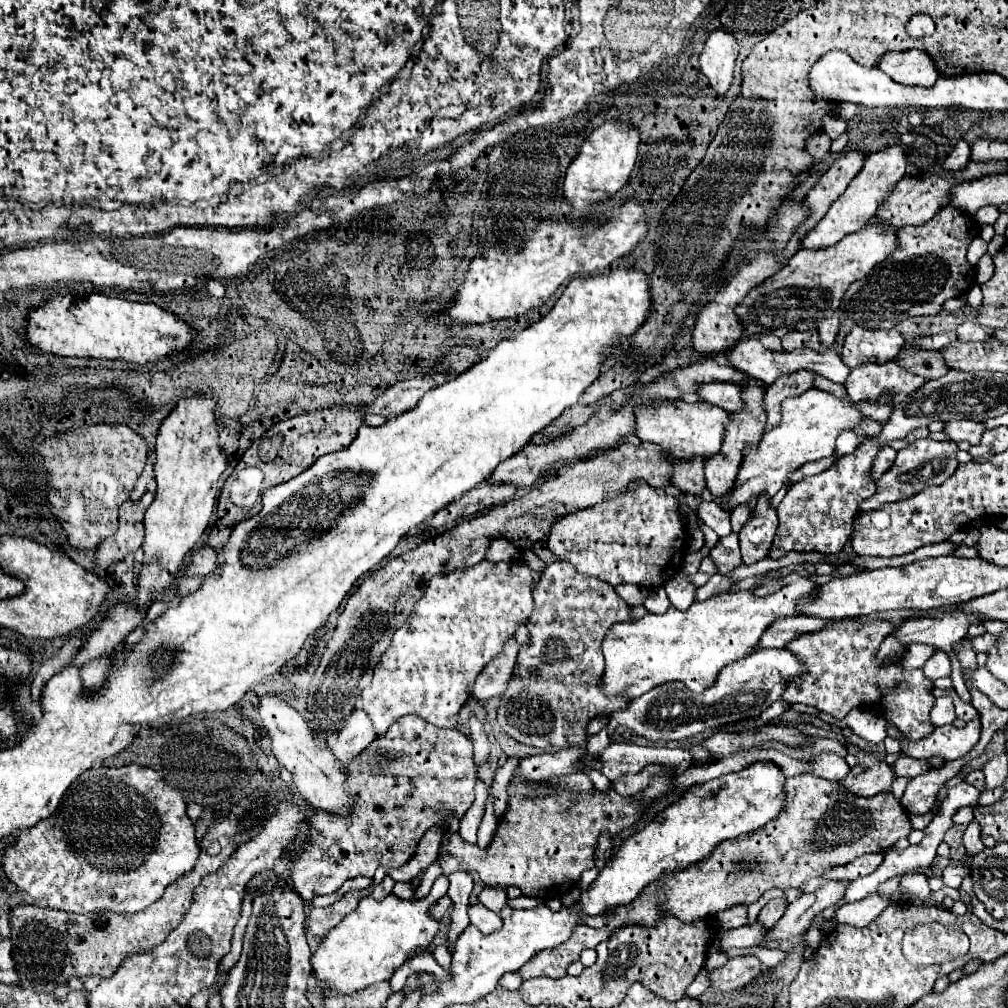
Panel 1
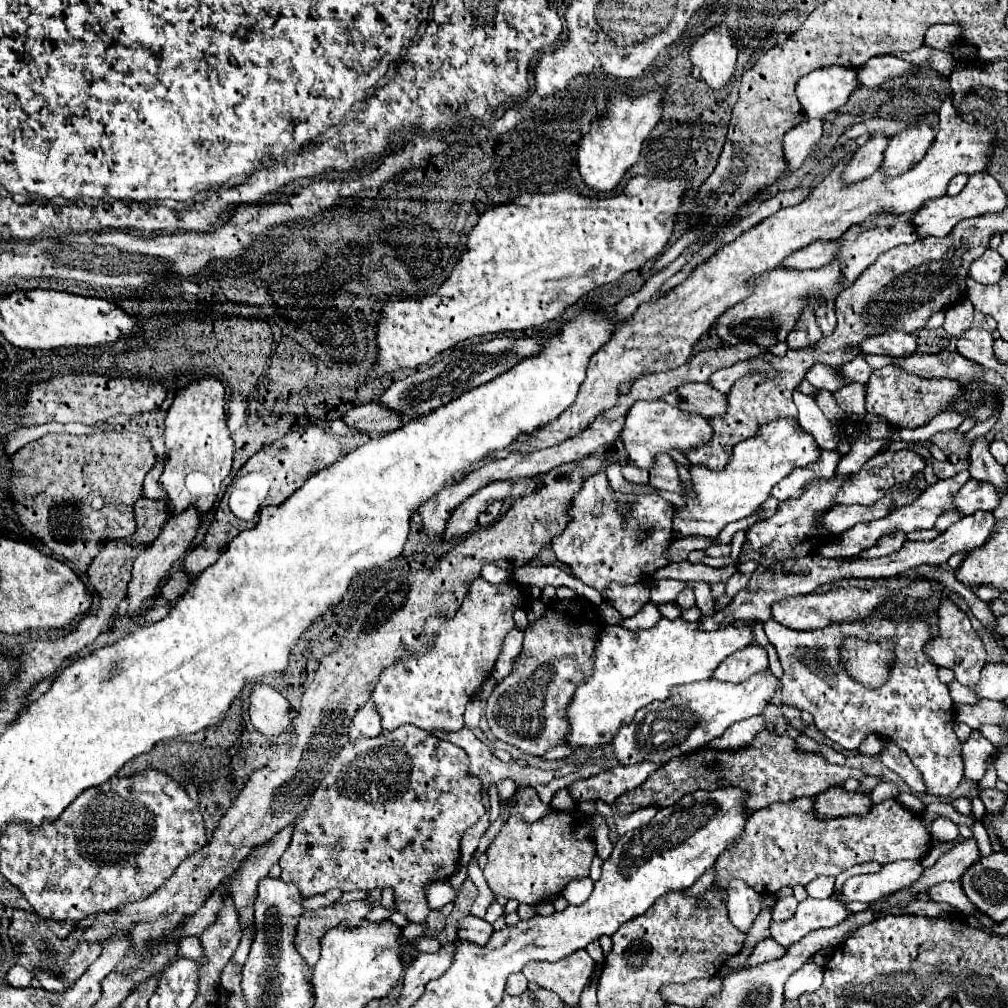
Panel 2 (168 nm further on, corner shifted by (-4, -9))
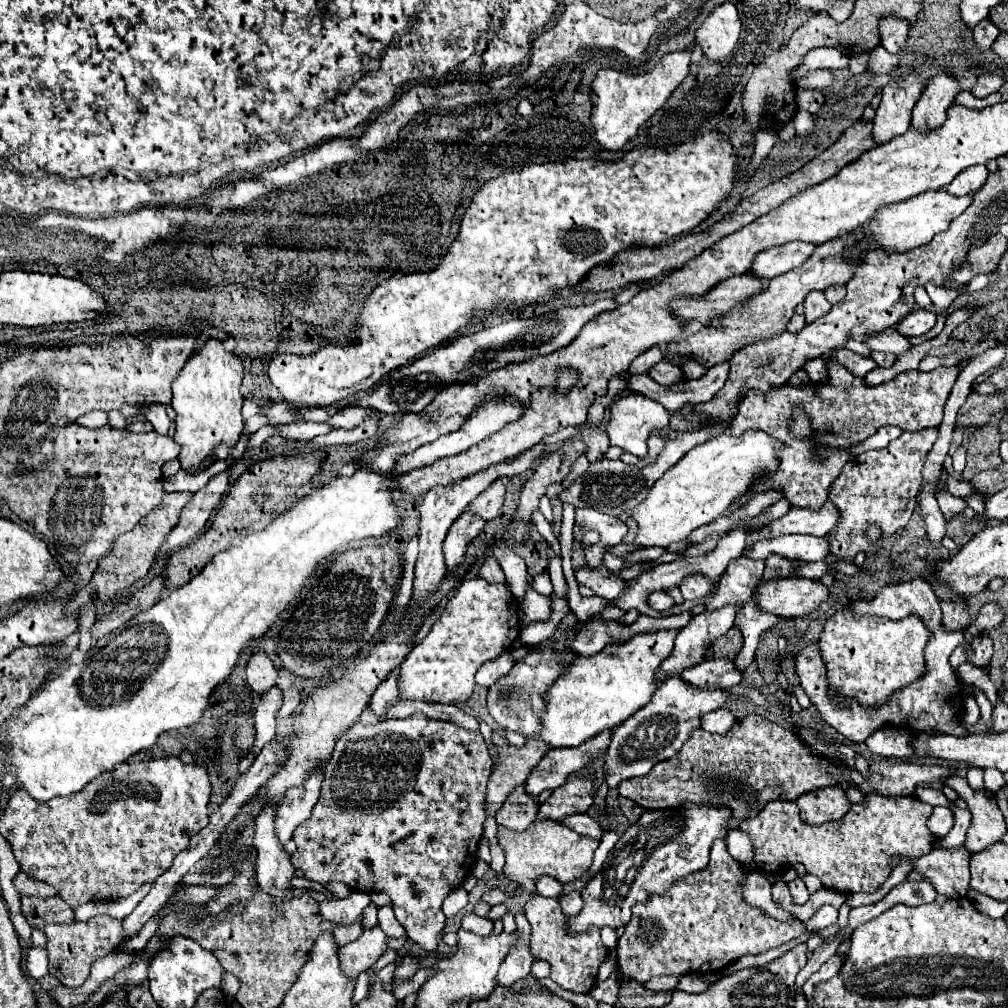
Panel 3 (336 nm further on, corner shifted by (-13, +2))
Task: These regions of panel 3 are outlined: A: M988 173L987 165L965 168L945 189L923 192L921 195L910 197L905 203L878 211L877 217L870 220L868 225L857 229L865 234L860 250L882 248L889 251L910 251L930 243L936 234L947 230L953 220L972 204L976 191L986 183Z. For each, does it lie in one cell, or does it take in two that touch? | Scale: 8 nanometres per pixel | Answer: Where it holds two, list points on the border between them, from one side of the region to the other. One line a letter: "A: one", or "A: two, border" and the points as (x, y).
A: two, border (944, 189), (959, 196), (967, 192), (974, 193)

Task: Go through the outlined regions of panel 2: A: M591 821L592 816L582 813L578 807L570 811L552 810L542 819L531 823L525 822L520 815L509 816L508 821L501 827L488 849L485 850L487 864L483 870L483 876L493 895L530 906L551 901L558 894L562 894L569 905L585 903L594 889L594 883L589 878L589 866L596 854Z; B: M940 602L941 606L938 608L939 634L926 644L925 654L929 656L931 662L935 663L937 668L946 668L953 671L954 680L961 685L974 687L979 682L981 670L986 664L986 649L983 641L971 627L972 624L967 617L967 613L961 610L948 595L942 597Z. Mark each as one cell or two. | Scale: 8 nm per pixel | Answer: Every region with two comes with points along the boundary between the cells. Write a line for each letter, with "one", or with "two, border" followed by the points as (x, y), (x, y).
A: two, border (588, 876), (574, 878), (564, 887), (561, 891), (562, 893)
B: one

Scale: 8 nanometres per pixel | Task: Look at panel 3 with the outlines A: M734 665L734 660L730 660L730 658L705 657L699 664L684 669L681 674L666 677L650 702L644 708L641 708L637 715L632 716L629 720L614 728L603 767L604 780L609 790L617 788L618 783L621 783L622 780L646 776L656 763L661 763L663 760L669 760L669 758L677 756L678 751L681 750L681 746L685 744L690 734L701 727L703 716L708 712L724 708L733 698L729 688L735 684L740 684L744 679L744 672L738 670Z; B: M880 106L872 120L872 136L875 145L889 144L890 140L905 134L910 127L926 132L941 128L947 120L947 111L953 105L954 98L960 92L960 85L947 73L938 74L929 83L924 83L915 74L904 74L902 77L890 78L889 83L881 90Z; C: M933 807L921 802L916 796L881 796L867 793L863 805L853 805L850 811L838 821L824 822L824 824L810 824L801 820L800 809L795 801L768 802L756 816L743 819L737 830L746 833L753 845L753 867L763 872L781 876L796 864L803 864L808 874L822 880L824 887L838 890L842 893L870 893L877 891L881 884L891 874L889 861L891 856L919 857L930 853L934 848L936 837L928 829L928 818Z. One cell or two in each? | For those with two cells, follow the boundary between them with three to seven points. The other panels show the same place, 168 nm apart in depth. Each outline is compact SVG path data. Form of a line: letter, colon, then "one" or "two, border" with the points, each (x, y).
A: two, border (678, 675), (698, 687), (722, 687), (728, 689)
B: two, border (926, 84), (913, 105), (911, 126)
C: one

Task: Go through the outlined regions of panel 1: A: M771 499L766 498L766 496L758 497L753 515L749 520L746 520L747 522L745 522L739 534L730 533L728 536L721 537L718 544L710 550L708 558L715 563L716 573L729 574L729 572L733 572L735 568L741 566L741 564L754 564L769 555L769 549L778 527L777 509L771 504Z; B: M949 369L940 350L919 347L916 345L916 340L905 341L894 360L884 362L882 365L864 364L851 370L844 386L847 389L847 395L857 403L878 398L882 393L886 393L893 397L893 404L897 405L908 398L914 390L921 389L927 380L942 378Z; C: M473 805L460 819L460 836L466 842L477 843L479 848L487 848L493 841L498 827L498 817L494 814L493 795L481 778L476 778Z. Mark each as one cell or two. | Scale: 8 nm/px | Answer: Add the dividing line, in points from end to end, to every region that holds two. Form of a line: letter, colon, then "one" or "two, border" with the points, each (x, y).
A: two, border (738, 534), (741, 561), (743, 563)
B: two, border (894, 358), (901, 367), (920, 375), (926, 380)
C: two, border (490, 792), (487, 795), (484, 813), (478, 826), (476, 842)

